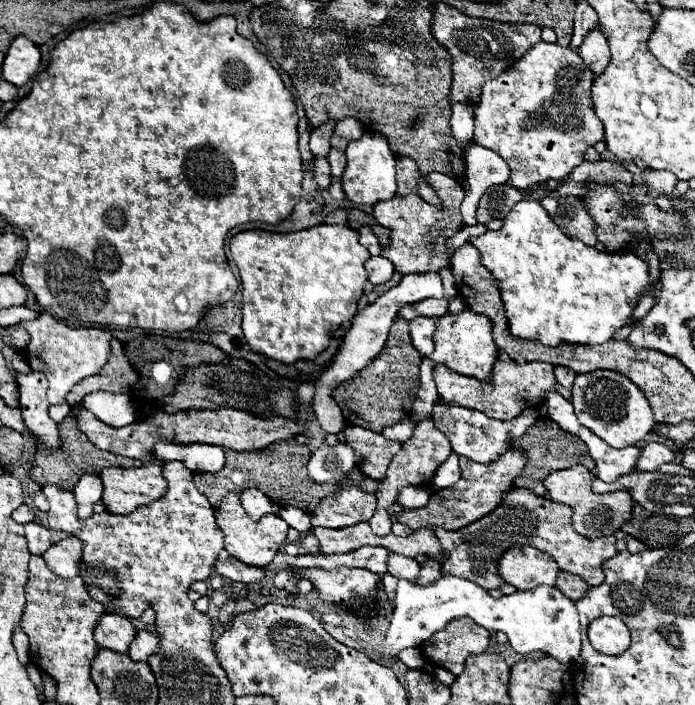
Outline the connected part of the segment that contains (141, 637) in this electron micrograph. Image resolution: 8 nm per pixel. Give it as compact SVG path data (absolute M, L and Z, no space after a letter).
M140 630L140 632L136 634L132 646L130 646L128 656L130 656L132 660L146 662L148 656L152 656L152 654L156 654L156 652L160 652L160 640L158 640L158 636L150 634L148 630Z

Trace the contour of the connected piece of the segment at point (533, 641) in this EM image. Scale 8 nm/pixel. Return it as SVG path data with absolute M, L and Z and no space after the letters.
M452 574L440 576L428 586L418 586L408 580L398 582L394 614L390 618L390 626L382 640L380 652L388 658L398 658L404 648L424 644L424 640L430 640L450 620L460 616L470 616L478 626L490 632L504 632L510 640L510 646L520 654L546 652L566 666L570 666L576 656L580 656L582 642L576 602L556 586L518 590L510 596L492 598L488 590L478 588L478 584Z

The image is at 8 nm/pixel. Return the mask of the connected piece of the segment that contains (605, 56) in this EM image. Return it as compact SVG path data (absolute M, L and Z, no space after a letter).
M600 26L592 28L592 32L588 32L588 36L584 38L584 44L580 46L580 56L584 58L586 66L596 76L604 72L604 68L610 62L610 48L608 48L606 36L600 34Z

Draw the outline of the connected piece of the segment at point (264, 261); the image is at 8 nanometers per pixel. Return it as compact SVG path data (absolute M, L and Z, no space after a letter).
M320 224L290 234L246 230L232 236L230 252L242 278L244 336L256 354L268 356L282 364L294 364L296 360L314 360L322 350L326 350L330 336L342 324L354 318L358 302L364 294L364 282L368 280L364 262L370 258L370 254L358 242L358 232L350 226Z

